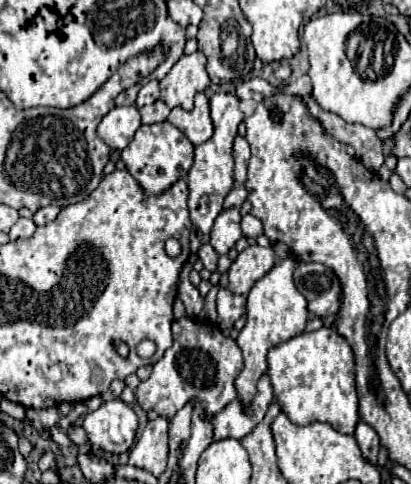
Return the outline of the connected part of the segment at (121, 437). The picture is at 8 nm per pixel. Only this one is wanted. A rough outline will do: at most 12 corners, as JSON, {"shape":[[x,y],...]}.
{"shape":[[122,399],[90,411],[92,447],[120,455],[136,439],[138,417]]}

